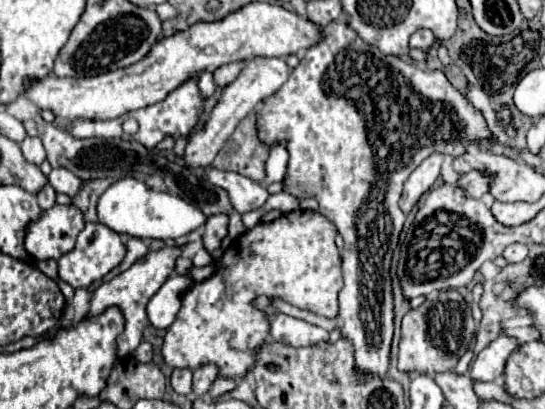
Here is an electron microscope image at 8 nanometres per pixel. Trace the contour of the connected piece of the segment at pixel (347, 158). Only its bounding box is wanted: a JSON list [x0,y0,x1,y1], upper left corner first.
[256,21,494,379]

